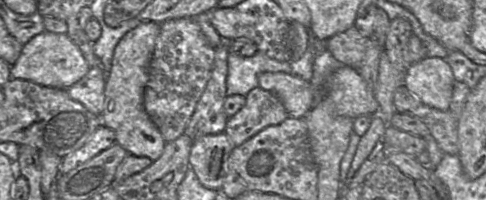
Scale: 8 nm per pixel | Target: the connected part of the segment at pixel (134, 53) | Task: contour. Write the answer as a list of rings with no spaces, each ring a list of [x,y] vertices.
[[[142,21],[118,42],[113,53],[112,67],[107,73],[105,103],[101,114],[102,124],[115,132],[116,143],[122,146],[128,154],[148,157],[152,161],[161,156],[167,143],[143,105],[149,66],[159,32],[160,24]]]

